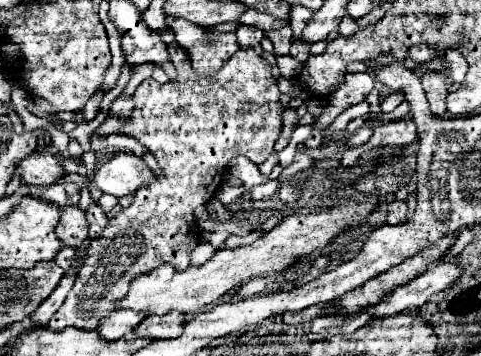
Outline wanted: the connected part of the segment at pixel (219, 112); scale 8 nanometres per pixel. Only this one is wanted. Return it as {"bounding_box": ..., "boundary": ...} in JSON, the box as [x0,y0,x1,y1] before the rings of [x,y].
{"bounding_box":[49,45,283,331],"boundary":[[[169,45],[169,53],[179,75],[177,81],[161,85],[153,79],[145,79],[145,83],[141,83],[135,89],[135,105],[129,119],[103,121],[103,137],[121,133],[145,143],[145,147],[149,147],[155,155],[165,177],[155,177],[147,187],[135,193],[133,203],[127,209],[121,209],[121,213],[115,219],[109,219],[107,227],[103,229],[103,235],[91,241],[85,265],[81,267],[61,309],[51,317],[49,329],[75,327],[95,331],[99,327],[99,321],[103,317],[109,317],[111,311],[117,309],[117,303],[127,295],[129,283],[135,279],[135,275],[149,273],[163,263],[169,263],[179,271],[187,269],[189,255],[201,237],[199,227],[193,223],[193,211],[199,205],[209,203],[211,197],[217,193],[217,187],[221,187],[225,177],[227,161],[239,155],[247,155],[247,159],[251,159],[253,163],[263,163],[273,153],[273,145],[279,137],[283,123],[283,109],[279,103],[279,87],[273,83],[271,77],[271,65],[261,55],[257,55],[253,49],[239,49],[217,75],[197,77],[191,67],[191,61],[187,61],[187,53],[181,47]]]}

